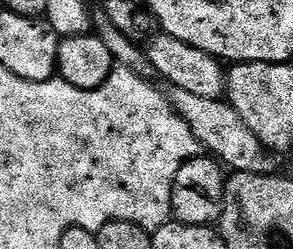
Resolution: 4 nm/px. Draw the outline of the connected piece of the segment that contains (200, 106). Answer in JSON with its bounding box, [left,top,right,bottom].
[169,88,276,176]

